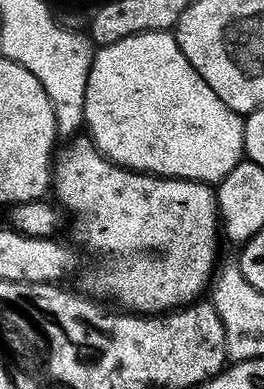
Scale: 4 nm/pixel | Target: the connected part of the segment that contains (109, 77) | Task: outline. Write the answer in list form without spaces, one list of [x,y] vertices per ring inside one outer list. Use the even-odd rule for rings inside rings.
[[[171,31],[139,32],[113,44],[106,44],[95,49],[90,78],[86,82],[84,128],[92,143],[96,145],[96,149],[113,164],[121,168],[128,168],[132,172],[148,172],[152,176],[169,176],[175,180],[200,180],[202,183],[212,186],[222,178],[226,178],[226,174],[230,174],[230,170],[234,170],[234,166],[238,166],[241,160],[245,159],[244,116],[230,110],[230,106],[226,106],[226,102],[222,102],[222,98],[218,98],[218,94],[214,94],[214,90],[210,90],[210,86],[206,86],[202,74],[198,74],[198,70],[194,70],[194,66],[190,66],[190,62],[186,62],[186,54],[182,54],[175,35]]]

